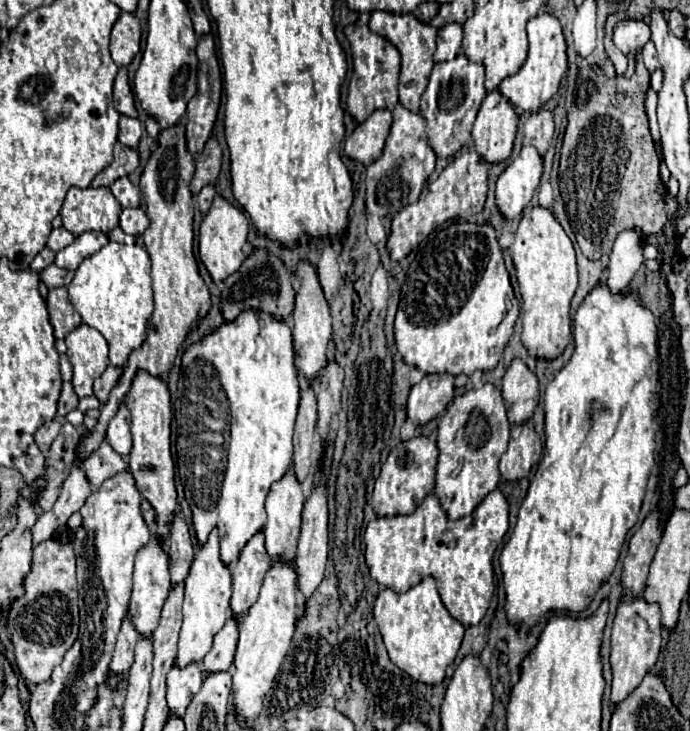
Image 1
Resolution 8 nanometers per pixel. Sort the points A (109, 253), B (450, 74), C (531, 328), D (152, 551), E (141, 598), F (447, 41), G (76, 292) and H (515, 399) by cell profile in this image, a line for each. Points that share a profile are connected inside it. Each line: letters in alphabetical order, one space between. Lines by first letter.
A G
B
C
D E
F
H

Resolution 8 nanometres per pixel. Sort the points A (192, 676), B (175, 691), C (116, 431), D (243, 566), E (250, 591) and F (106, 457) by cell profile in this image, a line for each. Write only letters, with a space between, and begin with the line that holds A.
A B
C
D E
F

